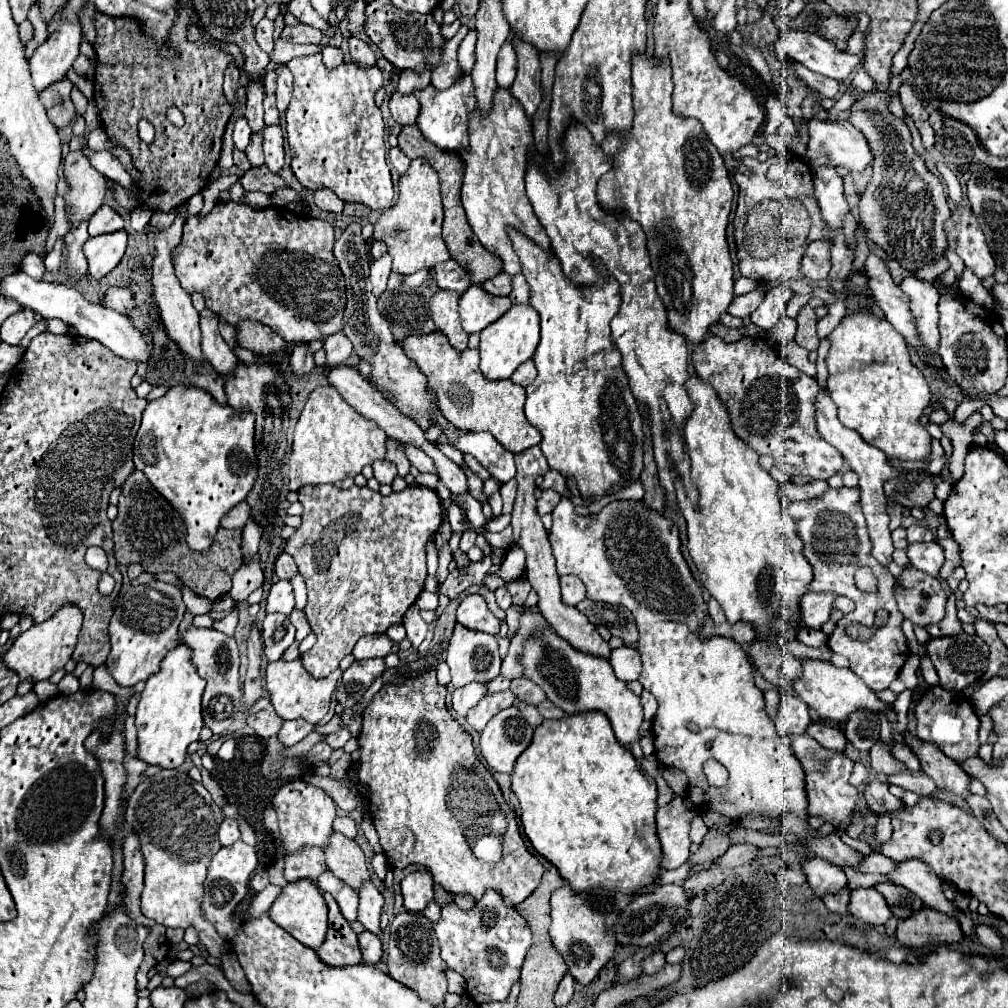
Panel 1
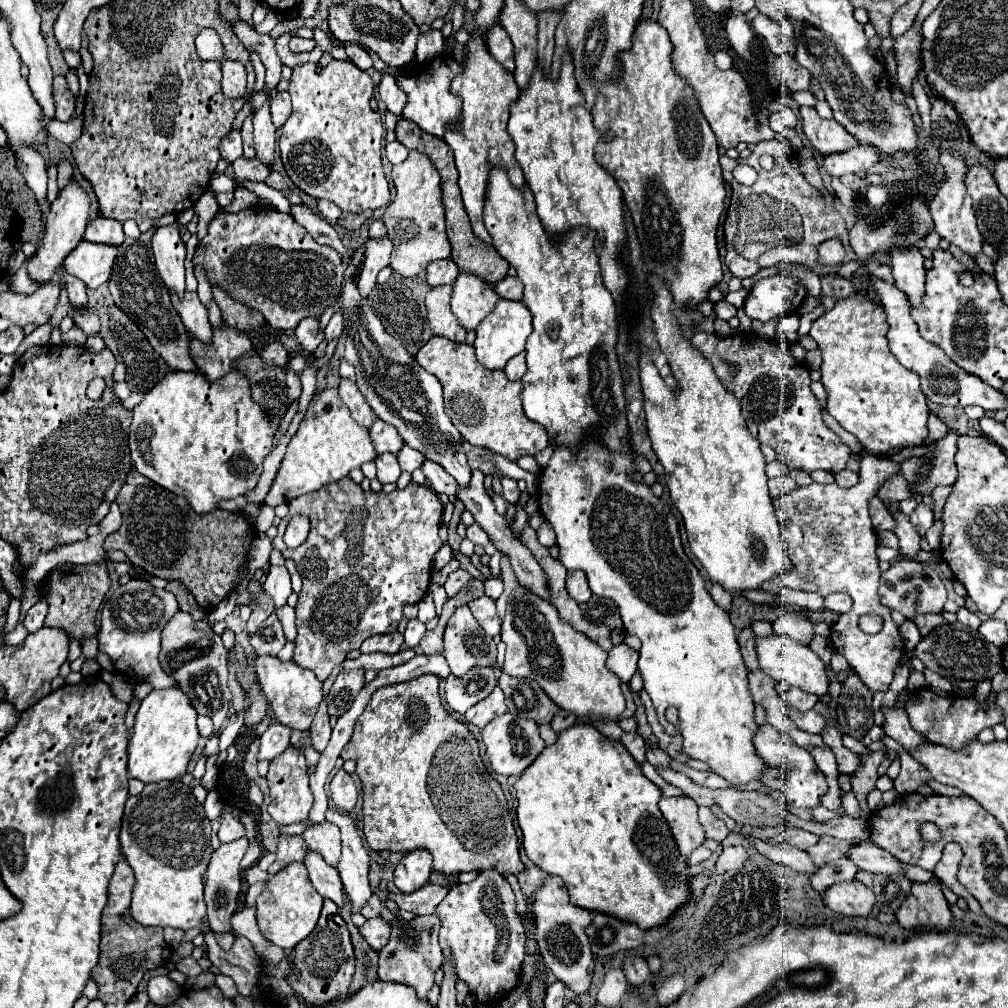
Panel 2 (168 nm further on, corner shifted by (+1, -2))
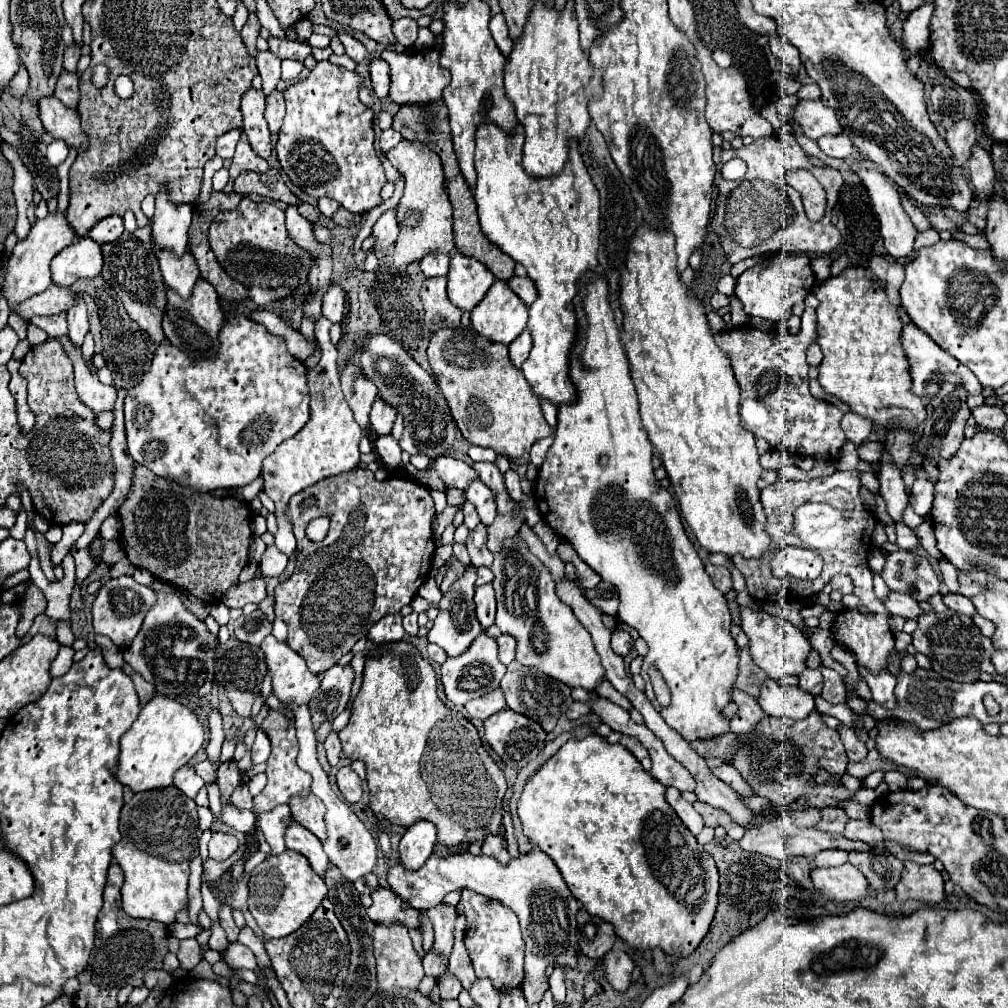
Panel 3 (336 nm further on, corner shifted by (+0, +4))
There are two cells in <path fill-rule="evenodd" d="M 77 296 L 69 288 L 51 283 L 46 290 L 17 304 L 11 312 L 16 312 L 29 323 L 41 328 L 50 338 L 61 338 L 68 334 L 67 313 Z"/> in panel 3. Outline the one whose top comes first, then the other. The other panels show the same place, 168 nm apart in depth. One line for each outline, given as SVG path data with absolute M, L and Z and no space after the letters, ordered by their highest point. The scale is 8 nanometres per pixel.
M51 283L46 290L17 304L14 309L11 309L11 312L16 312L26 320L31 319L33 315L49 317L61 312L68 313L69 307L75 303L77 296L77 293L69 288L61 288Z
M61 312L49 317L33 315L28 322L44 330L50 338L61 338L67 335L69 331L67 315L67 312Z

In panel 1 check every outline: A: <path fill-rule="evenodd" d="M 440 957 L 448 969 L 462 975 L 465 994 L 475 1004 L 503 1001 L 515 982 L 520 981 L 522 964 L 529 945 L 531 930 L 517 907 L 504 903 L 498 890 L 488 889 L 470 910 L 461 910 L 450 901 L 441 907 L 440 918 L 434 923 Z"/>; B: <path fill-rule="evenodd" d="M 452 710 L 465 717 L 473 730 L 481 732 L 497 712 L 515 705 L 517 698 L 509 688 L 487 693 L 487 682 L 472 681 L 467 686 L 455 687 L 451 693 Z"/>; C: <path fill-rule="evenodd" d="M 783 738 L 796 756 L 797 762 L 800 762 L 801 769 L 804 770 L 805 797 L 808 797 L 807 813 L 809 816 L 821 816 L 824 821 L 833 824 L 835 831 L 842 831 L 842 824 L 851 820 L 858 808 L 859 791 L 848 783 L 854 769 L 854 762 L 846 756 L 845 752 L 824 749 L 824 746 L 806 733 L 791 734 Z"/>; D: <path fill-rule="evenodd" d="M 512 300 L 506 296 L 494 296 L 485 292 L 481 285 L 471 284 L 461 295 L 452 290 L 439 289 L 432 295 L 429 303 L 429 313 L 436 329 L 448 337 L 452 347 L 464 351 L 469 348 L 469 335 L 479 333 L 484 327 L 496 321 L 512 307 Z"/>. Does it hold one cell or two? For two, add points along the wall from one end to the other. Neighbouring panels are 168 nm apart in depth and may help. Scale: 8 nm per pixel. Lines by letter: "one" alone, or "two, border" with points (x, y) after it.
A: one
B: two, border (487, 693), (475, 704), (465, 716)
C: one
D: two, border (460, 295), (457, 300), (459, 322), (469, 334)

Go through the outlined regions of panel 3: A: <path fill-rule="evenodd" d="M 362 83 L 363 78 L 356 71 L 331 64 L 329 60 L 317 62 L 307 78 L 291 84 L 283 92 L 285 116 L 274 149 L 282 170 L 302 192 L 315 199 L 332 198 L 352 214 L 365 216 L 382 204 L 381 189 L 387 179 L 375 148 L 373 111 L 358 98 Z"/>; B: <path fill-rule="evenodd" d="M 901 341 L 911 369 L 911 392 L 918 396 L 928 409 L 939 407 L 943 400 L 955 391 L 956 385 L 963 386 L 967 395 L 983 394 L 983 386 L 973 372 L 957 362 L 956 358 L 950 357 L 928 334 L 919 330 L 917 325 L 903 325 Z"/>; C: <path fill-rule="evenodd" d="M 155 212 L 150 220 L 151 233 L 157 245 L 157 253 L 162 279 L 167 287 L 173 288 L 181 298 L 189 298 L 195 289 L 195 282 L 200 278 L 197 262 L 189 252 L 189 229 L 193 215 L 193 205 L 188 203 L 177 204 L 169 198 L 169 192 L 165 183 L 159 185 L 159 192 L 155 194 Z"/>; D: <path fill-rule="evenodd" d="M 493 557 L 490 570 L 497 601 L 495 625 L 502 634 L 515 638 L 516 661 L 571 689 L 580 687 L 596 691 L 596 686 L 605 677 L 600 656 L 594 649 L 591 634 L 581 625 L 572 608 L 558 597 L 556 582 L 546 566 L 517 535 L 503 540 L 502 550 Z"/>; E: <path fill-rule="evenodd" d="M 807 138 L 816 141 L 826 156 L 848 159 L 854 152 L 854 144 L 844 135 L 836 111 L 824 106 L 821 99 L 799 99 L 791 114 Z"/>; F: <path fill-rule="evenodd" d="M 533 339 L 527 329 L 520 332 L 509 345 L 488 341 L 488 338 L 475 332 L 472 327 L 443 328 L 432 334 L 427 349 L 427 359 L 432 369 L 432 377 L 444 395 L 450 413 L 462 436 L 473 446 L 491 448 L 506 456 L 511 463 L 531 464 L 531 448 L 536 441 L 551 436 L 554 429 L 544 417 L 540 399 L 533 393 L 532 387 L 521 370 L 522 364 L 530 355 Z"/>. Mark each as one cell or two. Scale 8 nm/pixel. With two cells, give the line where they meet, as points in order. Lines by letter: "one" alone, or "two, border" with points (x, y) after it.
A: one
B: one
C: two, border (157, 249), (169, 248), (178, 256), (188, 250)
D: one
E: two, border (842, 133), (826, 134), (815, 140)
F: two, border (508, 345), (509, 359), (520, 368)

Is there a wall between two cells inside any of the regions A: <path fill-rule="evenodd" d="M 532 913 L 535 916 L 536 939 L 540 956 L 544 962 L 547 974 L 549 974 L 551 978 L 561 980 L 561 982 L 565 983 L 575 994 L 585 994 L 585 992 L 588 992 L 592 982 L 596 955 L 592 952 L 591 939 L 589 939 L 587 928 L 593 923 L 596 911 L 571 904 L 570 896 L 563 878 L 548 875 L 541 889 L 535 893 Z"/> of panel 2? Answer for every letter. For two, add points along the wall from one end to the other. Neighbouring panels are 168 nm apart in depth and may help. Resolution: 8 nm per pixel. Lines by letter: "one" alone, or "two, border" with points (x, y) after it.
A: one

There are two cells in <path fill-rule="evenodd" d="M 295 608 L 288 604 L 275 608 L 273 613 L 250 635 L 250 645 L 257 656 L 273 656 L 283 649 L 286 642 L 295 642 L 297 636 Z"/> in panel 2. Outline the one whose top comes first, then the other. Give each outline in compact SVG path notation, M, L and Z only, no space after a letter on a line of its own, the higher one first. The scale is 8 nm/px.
M286 604L283 608L275 608L273 613L277 614L277 618L279 618L279 622L282 624L281 626L283 626L285 639L294 643L297 636L295 608Z
M272 613L260 624L259 629L250 635L250 645L253 646L257 656L273 656L283 649L285 643L288 642L283 634L283 626L281 626L277 614Z

